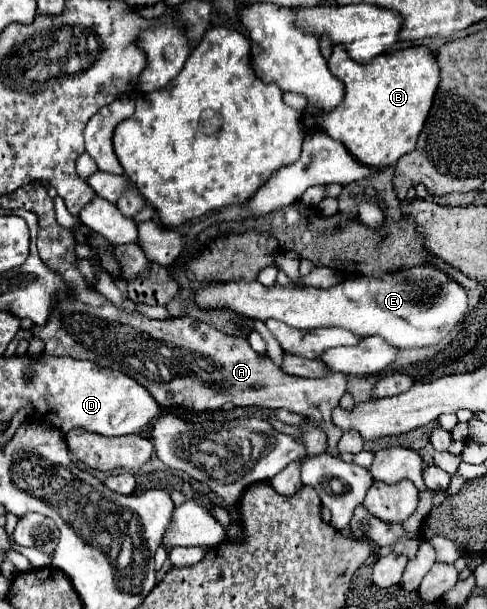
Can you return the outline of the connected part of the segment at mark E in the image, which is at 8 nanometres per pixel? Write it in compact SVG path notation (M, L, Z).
M412 267L404 269L392 275L386 275L384 279L372 279L372 277L348 277L344 283L330 287L330 289L318 289L318 287L304 287L304 285L272 285L264 287L260 281L234 281L234 283L218 283L204 289L198 289L194 295L194 305L202 311L212 309L230 309L238 315L250 317L250 319L278 319L290 327L296 329L316 329L316 327L346 327L358 335L380 335L388 343L392 343L398 349L412 349L412 347L424 347L424 345L436 345L440 343L464 317L468 307L466 289L450 279L444 271L436 267Z

